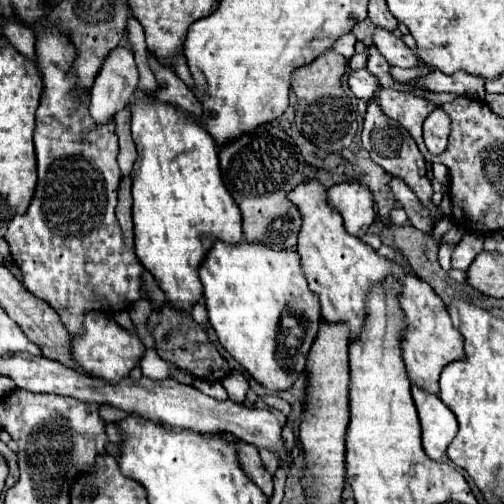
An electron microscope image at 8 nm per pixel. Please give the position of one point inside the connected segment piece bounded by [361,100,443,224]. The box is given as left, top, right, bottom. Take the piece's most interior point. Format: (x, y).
(390, 145)

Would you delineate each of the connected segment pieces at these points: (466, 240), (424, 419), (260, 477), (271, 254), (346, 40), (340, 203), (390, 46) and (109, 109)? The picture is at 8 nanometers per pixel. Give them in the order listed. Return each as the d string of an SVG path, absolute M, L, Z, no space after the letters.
M469 232L467 236L461 238L461 242L457 244L455 252L453 252L453 268L459 270L467 270L473 262L473 258L483 250L483 234L475 234Z
M411 386L411 394L421 420L423 450L431 460L441 460L449 442L457 434L457 418L437 394L423 392L417 386Z
M239 442L239 462L241 468L245 470L245 474L251 478L251 482L255 482L263 494L273 494L273 476L263 468L261 458L259 458L259 450L247 442Z
M215 240L213 248L207 252L199 266L199 278L203 284L203 296L207 306L207 316L217 332L221 346L263 386L271 390L287 390L297 380L299 372L307 364L309 348L319 332L321 306L319 296L309 288L303 274L303 264L299 252L291 250L271 250L261 242L241 240L237 244L227 244Z
M349 32L349 34L345 34L345 36L341 36L335 44L333 44L333 50L337 52L337 54L341 54L341 56L345 56L345 58L351 58L353 54L355 54L355 36Z
M343 182L331 186L327 196L329 204L343 216L345 230L357 238L365 236L371 222L375 220L373 194L357 182Z
M375 26L373 30L373 44L379 50L381 56L385 56L385 60L391 66L399 66L399 68L413 68L417 66L419 58L415 52L411 52L401 38L395 38L389 30L383 30L379 26Z
M117 46L107 56L89 94L89 114L95 124L111 122L137 90L137 66L129 48Z

